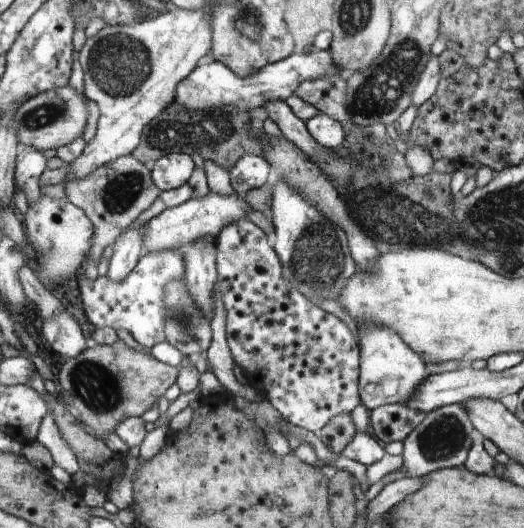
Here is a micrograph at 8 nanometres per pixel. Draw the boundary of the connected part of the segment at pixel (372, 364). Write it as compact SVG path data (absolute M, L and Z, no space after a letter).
M366 324L359 328L361 349L361 379L359 380L362 404L371 412L388 404L410 404L418 388L429 378L426 363L392 328Z

